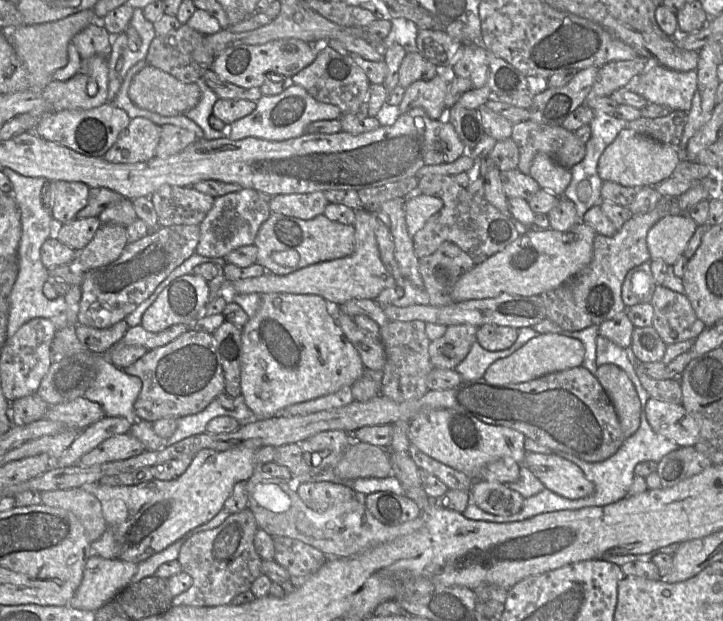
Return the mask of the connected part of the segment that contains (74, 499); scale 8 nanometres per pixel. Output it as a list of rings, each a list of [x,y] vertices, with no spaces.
[[[81,487],[41,492],[41,503],[72,512],[83,525],[90,544],[108,527],[99,500]]]

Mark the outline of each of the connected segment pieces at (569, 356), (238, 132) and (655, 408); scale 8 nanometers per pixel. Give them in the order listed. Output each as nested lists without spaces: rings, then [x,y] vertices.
[[[557,333],[538,334],[511,355],[493,362],[482,379],[491,384],[517,384],[582,365],[585,348],[578,339]]]
[[[294,84],[278,95],[262,95],[251,114],[225,125],[222,132],[225,138],[231,140],[256,137],[282,141],[302,136],[306,127],[314,121],[339,119],[341,115],[342,111],[337,106],[315,100],[303,87]]]
[[[649,397],[644,412],[648,423],[657,434],[674,441],[678,446],[696,444],[698,425],[682,404]]]

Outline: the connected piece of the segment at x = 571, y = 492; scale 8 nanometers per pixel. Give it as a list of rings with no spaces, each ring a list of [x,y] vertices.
[[[526,452],[522,464],[544,485],[562,497],[579,499],[592,495],[595,490],[581,469],[555,454]]]

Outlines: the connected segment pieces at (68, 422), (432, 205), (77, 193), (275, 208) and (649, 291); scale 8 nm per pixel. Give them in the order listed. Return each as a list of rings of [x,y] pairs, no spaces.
[[[84,397],[48,406],[45,419],[61,422],[69,429],[82,430],[105,417],[100,404]]]
[[[424,194],[405,199],[405,220],[409,235],[413,238],[427,220],[442,207],[441,199]]]
[[[47,182],[52,189],[52,217],[59,224],[76,219],[76,214],[87,205],[90,188],[82,182]]]
[[[323,192],[282,194],[272,196],[269,200],[271,213],[280,213],[302,220],[310,220],[323,214],[328,204],[329,201]]]
[[[645,262],[626,274],[621,289],[622,300],[626,307],[649,303],[657,285],[649,262]]]

